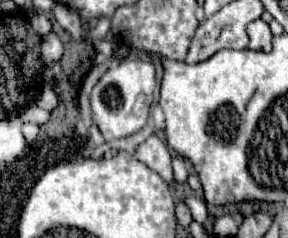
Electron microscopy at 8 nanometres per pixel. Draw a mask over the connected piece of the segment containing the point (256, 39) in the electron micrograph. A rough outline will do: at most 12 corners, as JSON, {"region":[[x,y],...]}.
{"region":[[266,21],[248,25],[250,49],[268,53],[272,33]]}

